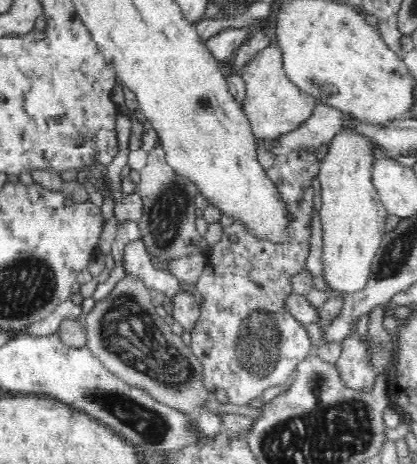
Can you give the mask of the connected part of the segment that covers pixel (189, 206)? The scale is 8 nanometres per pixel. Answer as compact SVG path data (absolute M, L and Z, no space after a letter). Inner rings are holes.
M158 136L155 137L155 147L147 151L145 167L142 167L139 172L138 189L144 206L138 225L148 252L161 260L182 256L202 256L203 250L209 246L205 237L201 236L195 228L197 218L195 197L200 193L198 184L170 166Z

